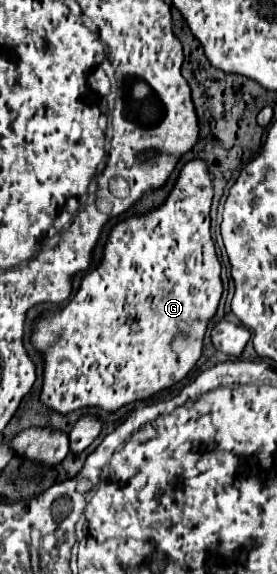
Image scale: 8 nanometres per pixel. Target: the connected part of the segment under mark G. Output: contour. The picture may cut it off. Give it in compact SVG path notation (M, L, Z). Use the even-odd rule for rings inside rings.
M192 161L182 171L166 203L146 215L120 221L104 247L102 263L82 277L78 293L66 307L48 311L34 325L32 343L44 353L42 403L66 415L80 407L116 411L136 399L172 387L188 375L202 353L208 321L214 317L220 297L220 261L210 235L212 175L204 161Z

